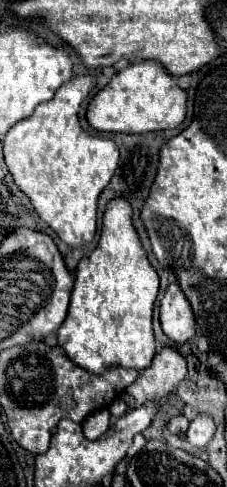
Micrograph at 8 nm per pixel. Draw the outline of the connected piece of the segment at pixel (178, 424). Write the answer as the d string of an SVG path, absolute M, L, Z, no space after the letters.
M176 415L176 417L172 417L172 419L170 419L170 423L168 423L168 429L170 429L170 433L178 435L180 431L184 433L188 425L190 425L190 421L188 421L184 415Z

